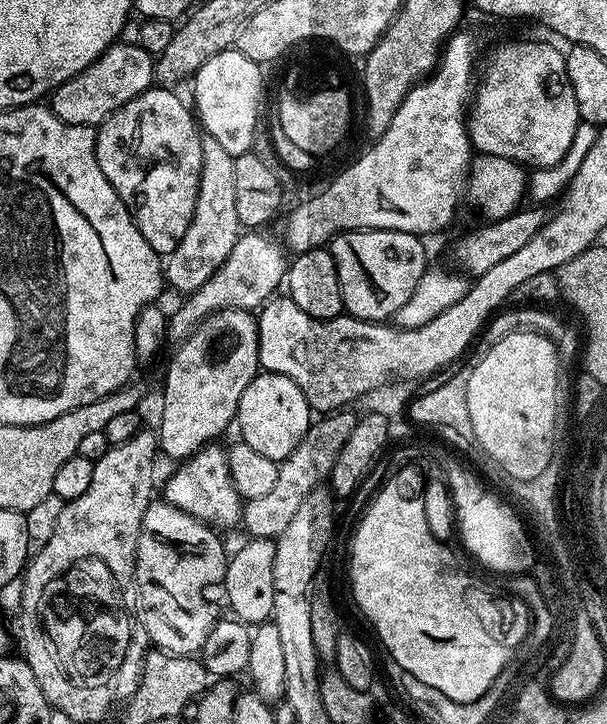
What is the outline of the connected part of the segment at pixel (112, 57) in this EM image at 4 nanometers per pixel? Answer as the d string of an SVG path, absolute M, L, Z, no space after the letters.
M117 42L99 56L86 70L82 70L65 84L55 85L50 96L52 113L62 122L74 126L91 124L99 126L110 114L114 114L130 98L138 98L154 84L154 57L139 43Z

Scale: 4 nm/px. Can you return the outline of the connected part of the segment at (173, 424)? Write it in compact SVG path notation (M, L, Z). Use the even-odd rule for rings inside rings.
M223 308L204 319L187 340L179 341L177 348L180 349L173 354L164 376L164 421L158 427L158 448L163 455L165 452L175 462L183 462L205 444L219 441L219 436L233 427L238 398L242 398L242 390L261 371L256 322L257 317L249 309Z

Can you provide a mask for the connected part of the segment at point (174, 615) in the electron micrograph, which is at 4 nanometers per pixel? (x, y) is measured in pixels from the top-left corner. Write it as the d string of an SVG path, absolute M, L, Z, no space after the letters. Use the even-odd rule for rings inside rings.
M152 500L141 520L141 532L137 544L135 583L140 596L140 623L149 641L159 650L172 655L195 655L205 644L206 634L219 619L218 598L221 599L228 554L215 529L178 510L163 500Z

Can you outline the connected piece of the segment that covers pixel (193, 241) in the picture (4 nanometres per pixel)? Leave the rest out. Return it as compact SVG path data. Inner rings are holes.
M205 135L202 139L202 174L194 214L190 218L190 226L186 226L186 234L182 234L182 242L167 253L163 265L167 287L177 288L183 294L197 292L216 273L218 266L226 262L241 234L238 206L234 206L234 157L226 154L214 138Z

